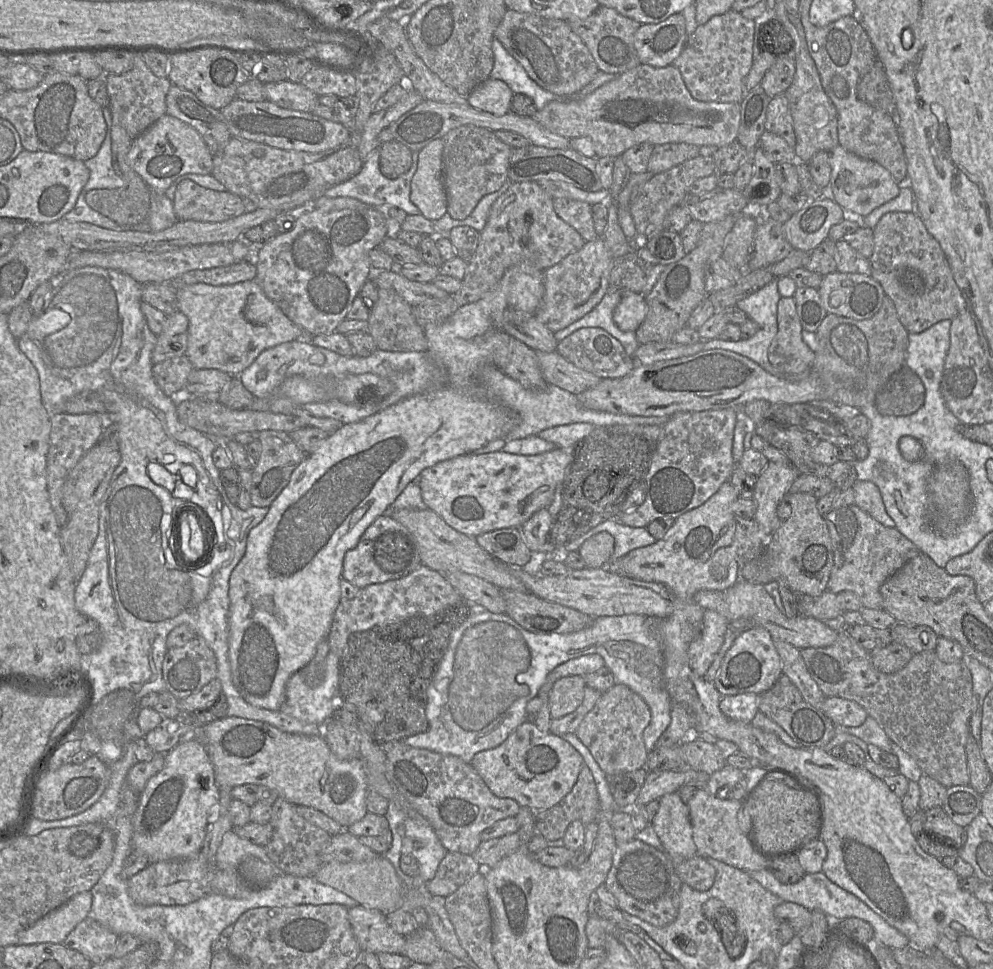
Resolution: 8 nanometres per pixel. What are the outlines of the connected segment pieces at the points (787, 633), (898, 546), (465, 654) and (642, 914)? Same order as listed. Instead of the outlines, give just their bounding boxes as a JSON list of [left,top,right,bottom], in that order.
[[694,580,838,649],[825,488,921,609],[402,606,672,763],[604,838,682,927]]

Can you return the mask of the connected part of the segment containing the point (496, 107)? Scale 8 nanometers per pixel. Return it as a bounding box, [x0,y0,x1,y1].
[466,78,513,116]

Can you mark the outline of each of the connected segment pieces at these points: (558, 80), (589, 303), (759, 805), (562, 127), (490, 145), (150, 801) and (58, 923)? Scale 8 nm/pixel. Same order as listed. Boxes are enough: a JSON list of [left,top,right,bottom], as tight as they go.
[[494,9,599,95],[536,237,613,333],[737,772,820,853],[533,64,740,158],[441,125,514,220],[132,736,219,863],[18,891,92,945]]

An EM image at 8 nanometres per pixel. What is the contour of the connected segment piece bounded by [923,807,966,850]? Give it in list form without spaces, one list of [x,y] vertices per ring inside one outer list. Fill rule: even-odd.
[[[942,807],[924,812],[924,833],[943,840],[960,849],[966,842],[966,829],[955,824]]]

